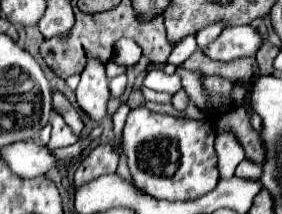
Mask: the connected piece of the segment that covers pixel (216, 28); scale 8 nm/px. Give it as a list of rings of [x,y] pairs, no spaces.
[[[216,22],[216,24],[210,24],[210,26],[202,28],[202,30],[196,34],[196,38],[198,38],[198,46],[200,46],[200,48],[206,48],[208,42],[216,40],[224,28],[226,28],[224,22]]]

